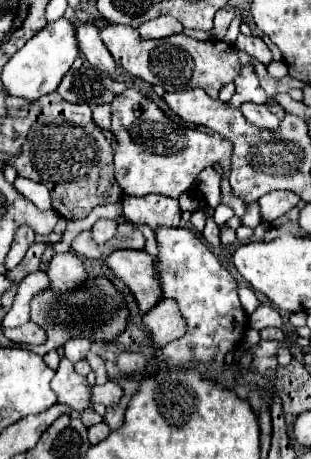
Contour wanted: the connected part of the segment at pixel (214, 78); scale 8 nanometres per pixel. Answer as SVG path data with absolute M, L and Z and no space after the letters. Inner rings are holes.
M108 26L100 30L100 38L110 50L118 66L128 70L132 76L138 76L150 84L160 84L166 92L202 88L210 98L218 98L218 90L234 82L240 72L238 48L222 40L192 40L186 34L174 34L160 40L144 40L138 30L130 26Z

